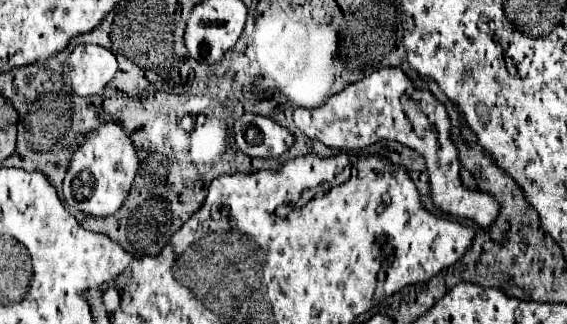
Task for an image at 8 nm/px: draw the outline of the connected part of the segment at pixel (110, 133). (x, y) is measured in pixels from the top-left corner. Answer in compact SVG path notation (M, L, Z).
M115 121L101 123L101 127L89 131L83 137L81 145L71 153L69 167L63 179L65 203L71 209L77 209L95 219L111 217L127 201L137 171L139 171L139 155L127 131Z

